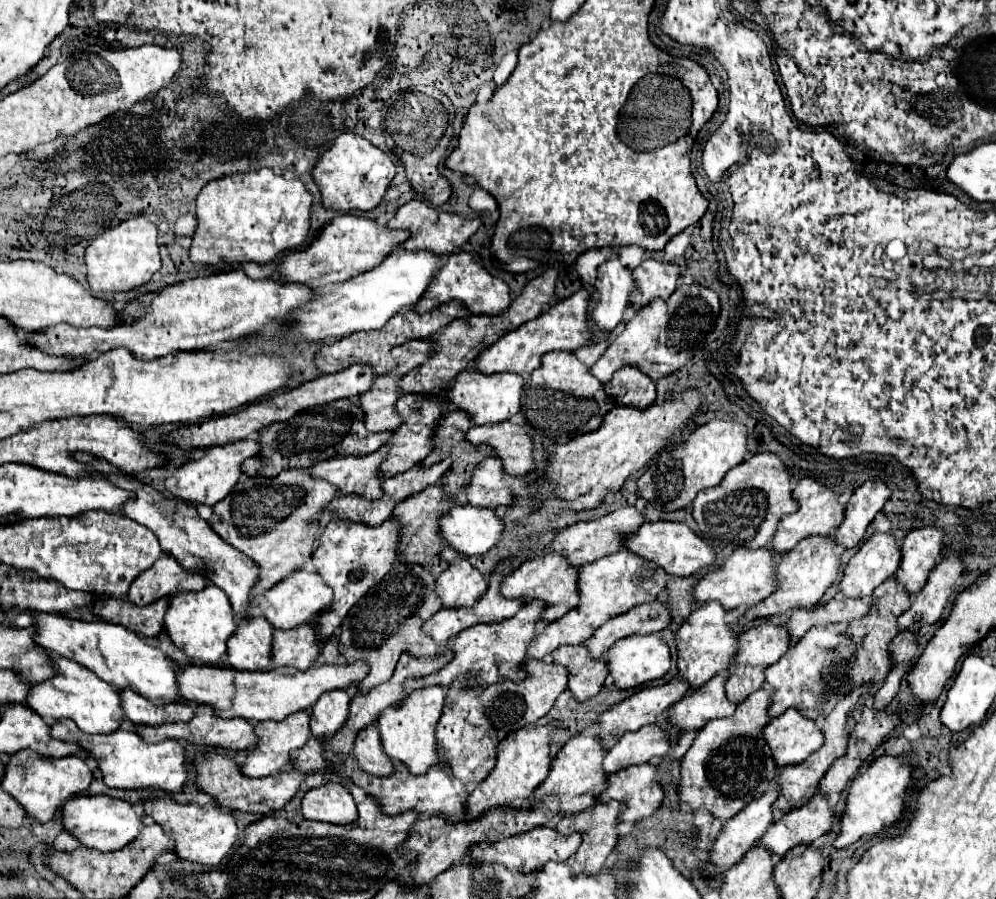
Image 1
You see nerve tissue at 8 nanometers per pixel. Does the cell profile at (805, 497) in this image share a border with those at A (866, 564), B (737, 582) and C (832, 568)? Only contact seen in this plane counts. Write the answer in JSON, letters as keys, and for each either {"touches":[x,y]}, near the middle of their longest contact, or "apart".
{"A":"apart","B":{"touches":[774,550]},"C":{"touches":[805,538]}}

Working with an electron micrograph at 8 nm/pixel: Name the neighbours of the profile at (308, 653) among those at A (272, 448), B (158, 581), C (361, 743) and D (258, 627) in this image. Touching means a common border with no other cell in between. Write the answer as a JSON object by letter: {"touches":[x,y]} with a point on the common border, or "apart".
{"A":"apart","B":"apart","C":"apart","D":{"touches":[271,649]}}

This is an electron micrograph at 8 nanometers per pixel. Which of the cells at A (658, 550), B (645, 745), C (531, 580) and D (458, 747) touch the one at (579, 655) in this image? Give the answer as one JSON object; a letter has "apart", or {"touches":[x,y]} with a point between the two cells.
{"A":"apart","B":"apart","C":"apart","D":"apart"}

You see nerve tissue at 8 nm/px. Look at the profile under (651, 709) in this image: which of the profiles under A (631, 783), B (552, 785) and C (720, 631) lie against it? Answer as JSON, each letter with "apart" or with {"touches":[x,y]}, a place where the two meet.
{"A":"apart","B":{"touches":[601,743]},"C":{"touches":[685,682]}}

